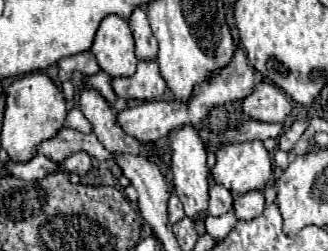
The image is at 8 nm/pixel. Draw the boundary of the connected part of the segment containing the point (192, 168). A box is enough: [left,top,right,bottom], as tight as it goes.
[171,125,209,221]

